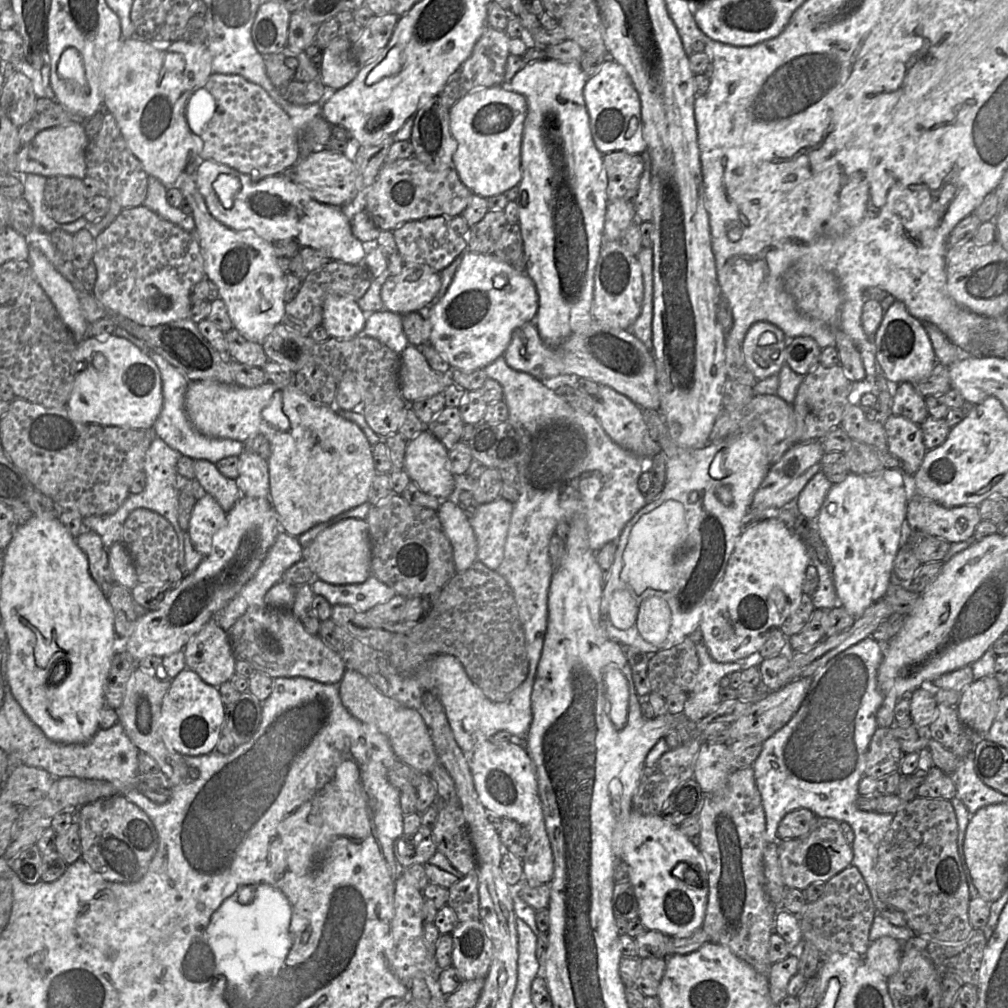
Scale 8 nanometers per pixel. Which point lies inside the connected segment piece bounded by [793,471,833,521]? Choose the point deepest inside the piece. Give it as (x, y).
(810, 500)

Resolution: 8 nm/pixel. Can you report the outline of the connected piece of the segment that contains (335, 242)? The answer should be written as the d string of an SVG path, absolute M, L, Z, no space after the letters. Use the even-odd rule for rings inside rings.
M204 159L195 182L212 216L232 230L251 230L272 243L294 240L301 247L325 251L331 260L363 263L363 242L352 233L350 219L342 208L320 203L289 177L279 174L254 181L227 165Z

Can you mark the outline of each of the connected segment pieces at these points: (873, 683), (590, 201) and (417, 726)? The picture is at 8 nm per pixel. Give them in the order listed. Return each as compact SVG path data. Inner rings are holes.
M869 636L820 667L811 677L810 688L798 711L785 726L763 742L759 757L752 767L765 812L765 839L767 843L778 843L781 840L778 836L780 821L786 814L799 808L807 808L817 817L828 817L839 822L847 822L855 835L851 844L853 849L852 864L858 868L863 876L877 910L869 933L870 941L873 942L880 937L890 936L899 942L905 942L916 935L915 931L908 926L895 926L878 914L883 909L884 903L878 897L876 890L877 851L879 843L891 826L894 815L863 811L857 807L857 799L860 796L858 785L864 776L866 751L878 728L877 710L884 702L884 694L877 679L878 669L883 658L883 647Z
M544 59L526 64L518 71L510 83L503 83L507 89L522 94L527 100L527 115L524 122L521 145L521 181L519 196L515 200L519 205L519 225L523 238L523 251L526 258L525 272L533 280L538 295L538 310L534 323L543 342L549 347L557 347L570 335L594 320L592 315L594 272L603 243L605 212L608 204L606 178L603 166L603 154L596 148L590 129L590 118L586 108L583 90L588 77L578 62L563 63L554 59Z
M350 669L346 670L339 683L339 694L343 705L355 719L373 727L388 739L397 760L413 767L418 773L425 774L429 774L438 763L431 731L421 711L382 694L368 677Z

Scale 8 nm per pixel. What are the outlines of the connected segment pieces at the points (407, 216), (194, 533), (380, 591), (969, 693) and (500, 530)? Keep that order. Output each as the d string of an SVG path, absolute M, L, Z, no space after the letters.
M412 156L381 167L377 178L365 192L365 210L380 230L393 231L412 220L461 215L472 195L453 166L433 171Z
M208 493L196 500L189 522L188 533L194 549L204 557L212 550L214 534L227 522L227 512Z
M374 575L357 584L334 585L318 578L311 583L313 593L323 596L332 606L347 605L358 612L367 612L391 600L397 593Z
M993 675L973 681L961 692L956 706L962 726L984 737L996 717L1001 697L1000 685Z
M499 497L493 502L479 504L469 515L477 541L477 560L492 570L499 569L513 512L513 503Z

